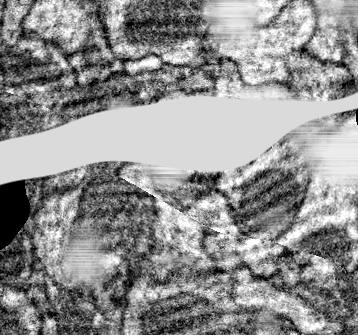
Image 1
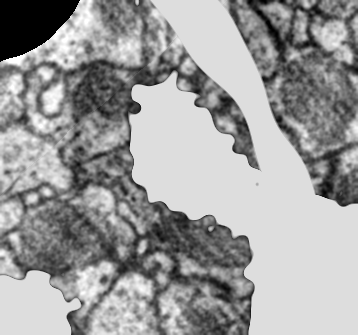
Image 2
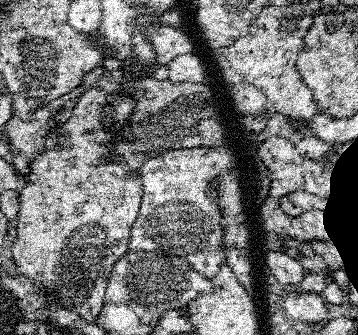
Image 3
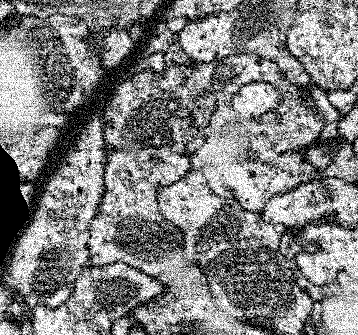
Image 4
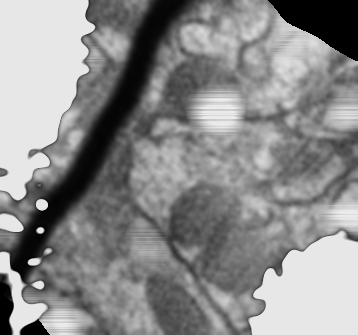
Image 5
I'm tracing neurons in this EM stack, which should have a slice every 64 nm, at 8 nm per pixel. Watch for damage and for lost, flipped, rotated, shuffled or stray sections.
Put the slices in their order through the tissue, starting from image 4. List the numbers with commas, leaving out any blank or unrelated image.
4, 3, 5, 2, 1

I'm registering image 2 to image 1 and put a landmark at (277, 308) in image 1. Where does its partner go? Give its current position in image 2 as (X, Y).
(254, 18)

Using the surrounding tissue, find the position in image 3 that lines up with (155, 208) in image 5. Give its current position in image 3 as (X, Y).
(155, 190)

